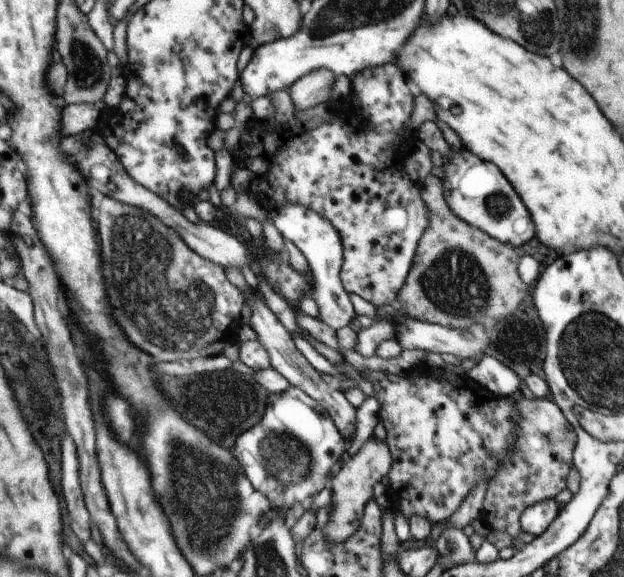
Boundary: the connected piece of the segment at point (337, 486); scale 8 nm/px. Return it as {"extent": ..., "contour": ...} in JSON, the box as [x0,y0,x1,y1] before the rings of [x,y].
{"extent":[324,437,391,544],"contour":[[[369,437],[355,455],[346,456],[330,475],[328,487],[333,495],[333,509],[324,529],[325,540],[330,544],[343,542],[357,530],[365,503],[372,500],[372,486],[388,474],[391,461],[387,445]]]}

